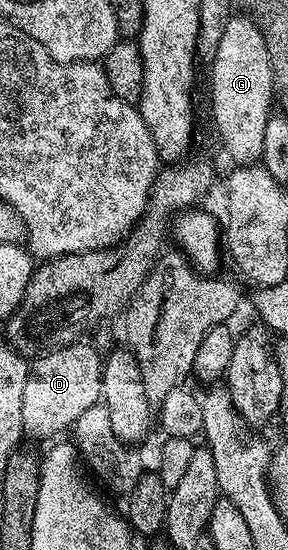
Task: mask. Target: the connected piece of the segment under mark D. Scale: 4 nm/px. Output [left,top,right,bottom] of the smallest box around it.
[22,342,104,441]

